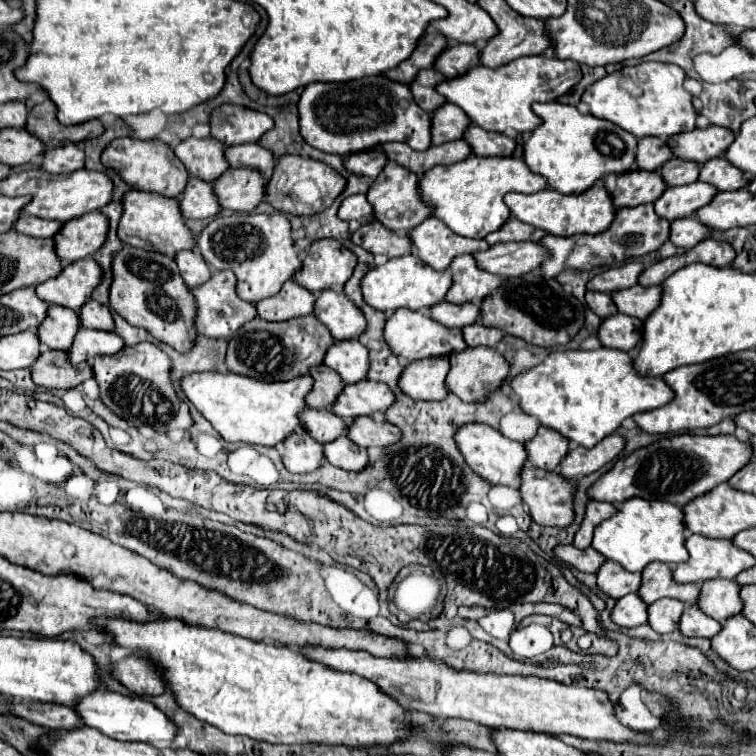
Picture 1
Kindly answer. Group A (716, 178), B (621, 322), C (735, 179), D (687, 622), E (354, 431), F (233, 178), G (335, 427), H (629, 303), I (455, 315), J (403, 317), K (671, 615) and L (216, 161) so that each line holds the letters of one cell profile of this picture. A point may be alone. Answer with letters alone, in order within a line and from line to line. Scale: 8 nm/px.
A C
B
D
E
F
G
H
I
J
K
L

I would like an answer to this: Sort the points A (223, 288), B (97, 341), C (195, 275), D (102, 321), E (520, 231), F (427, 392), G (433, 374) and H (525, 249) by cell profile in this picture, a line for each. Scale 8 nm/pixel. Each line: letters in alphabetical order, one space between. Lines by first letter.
A
B
C
D
E
F G
H

